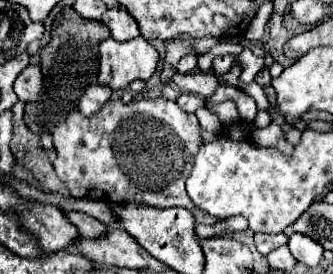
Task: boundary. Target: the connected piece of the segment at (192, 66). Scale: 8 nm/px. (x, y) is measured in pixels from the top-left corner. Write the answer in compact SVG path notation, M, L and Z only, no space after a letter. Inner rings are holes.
M193 53L185 55L185 57L179 61L179 65L177 65L177 71L179 71L181 75L195 73L195 69L197 69L197 55L193 55Z

